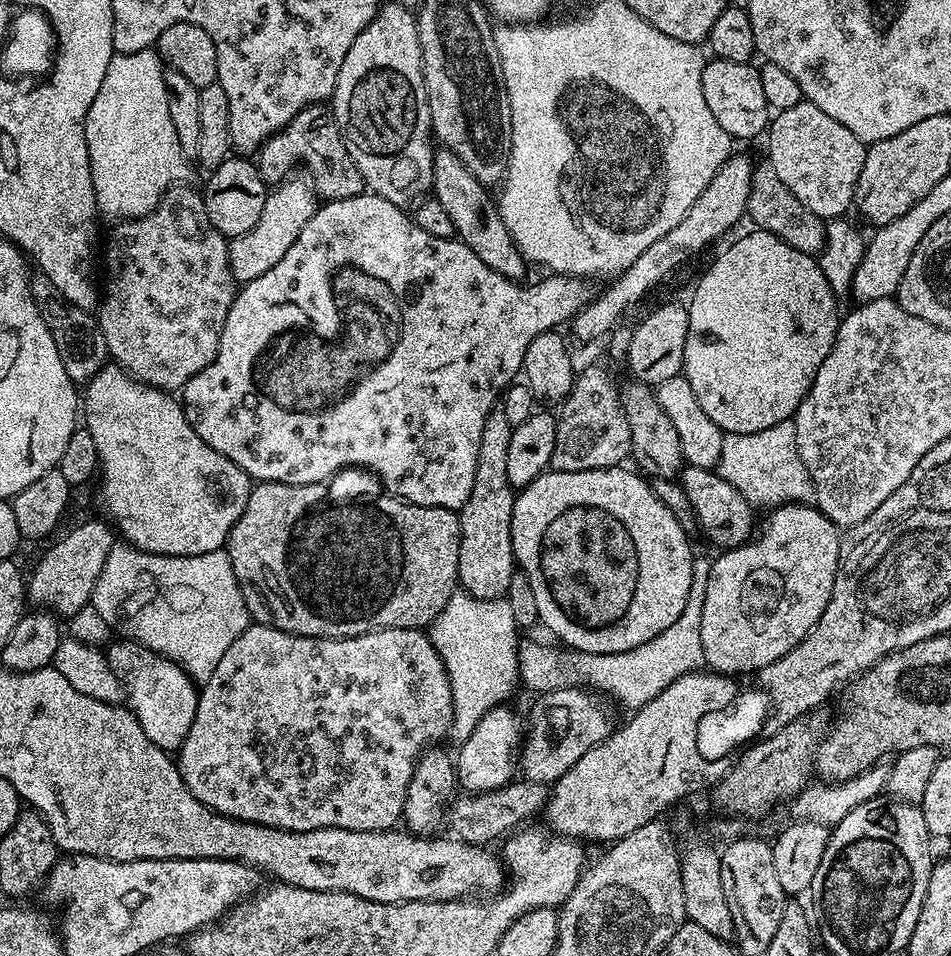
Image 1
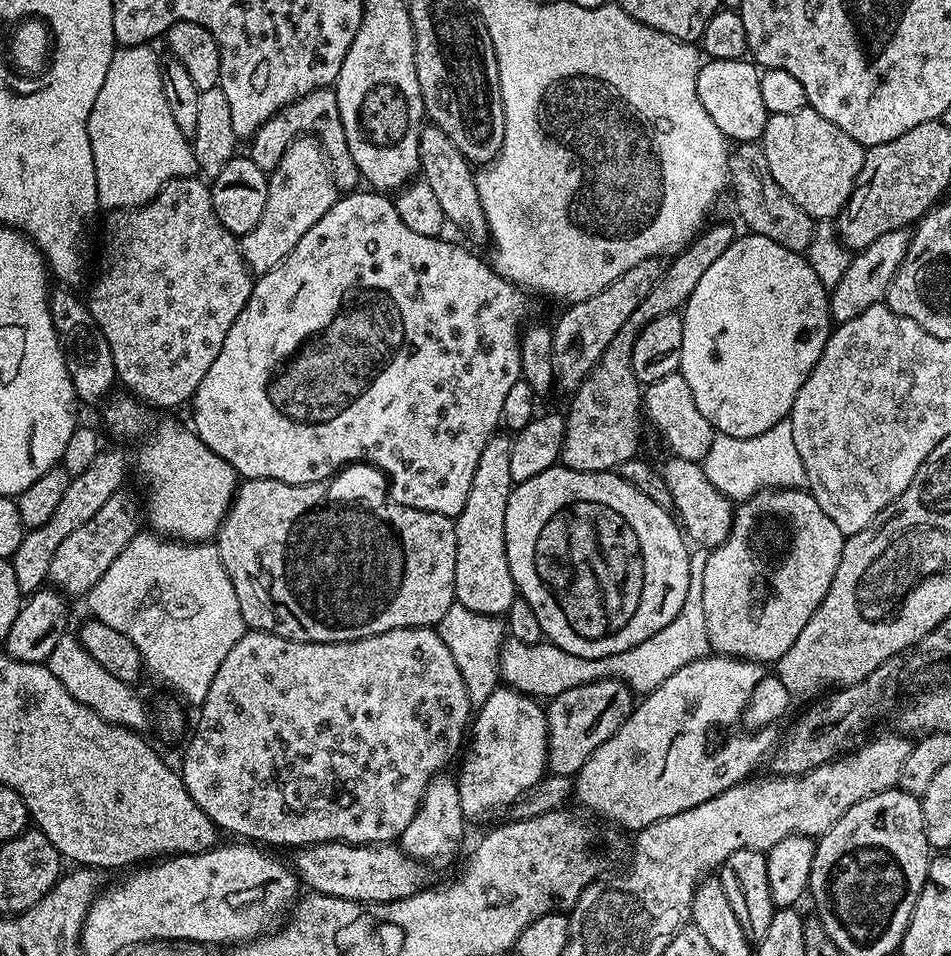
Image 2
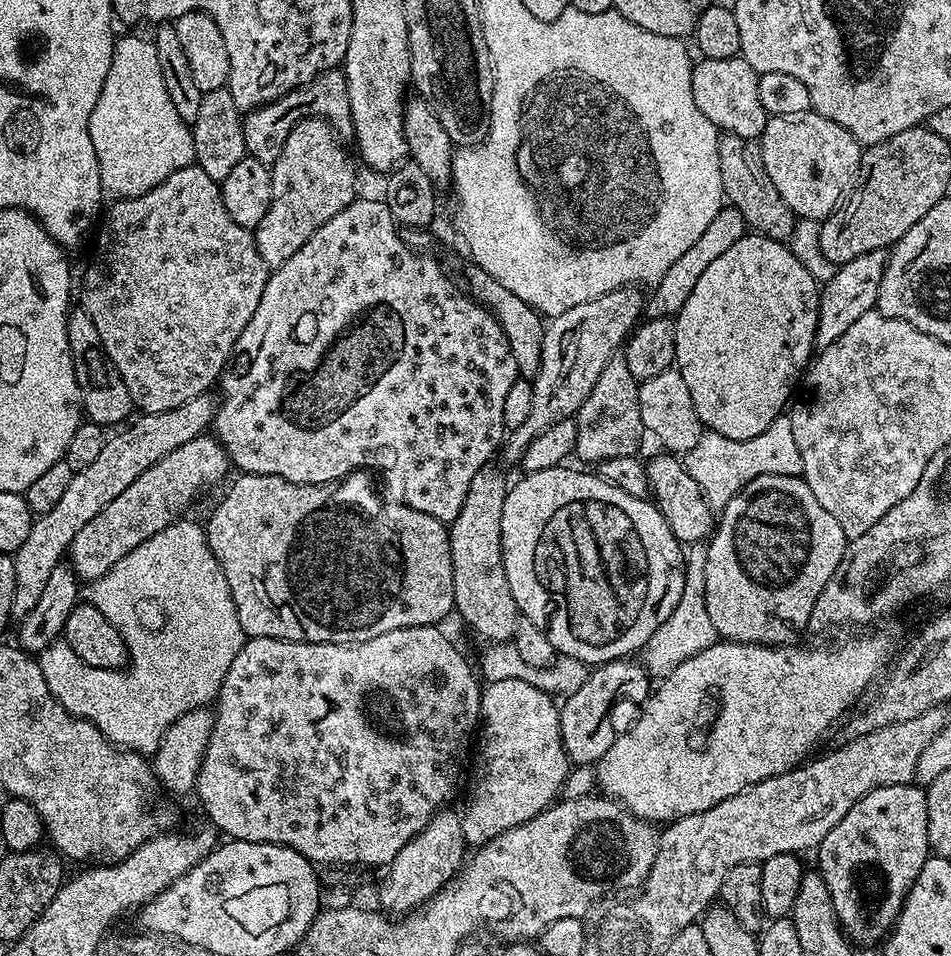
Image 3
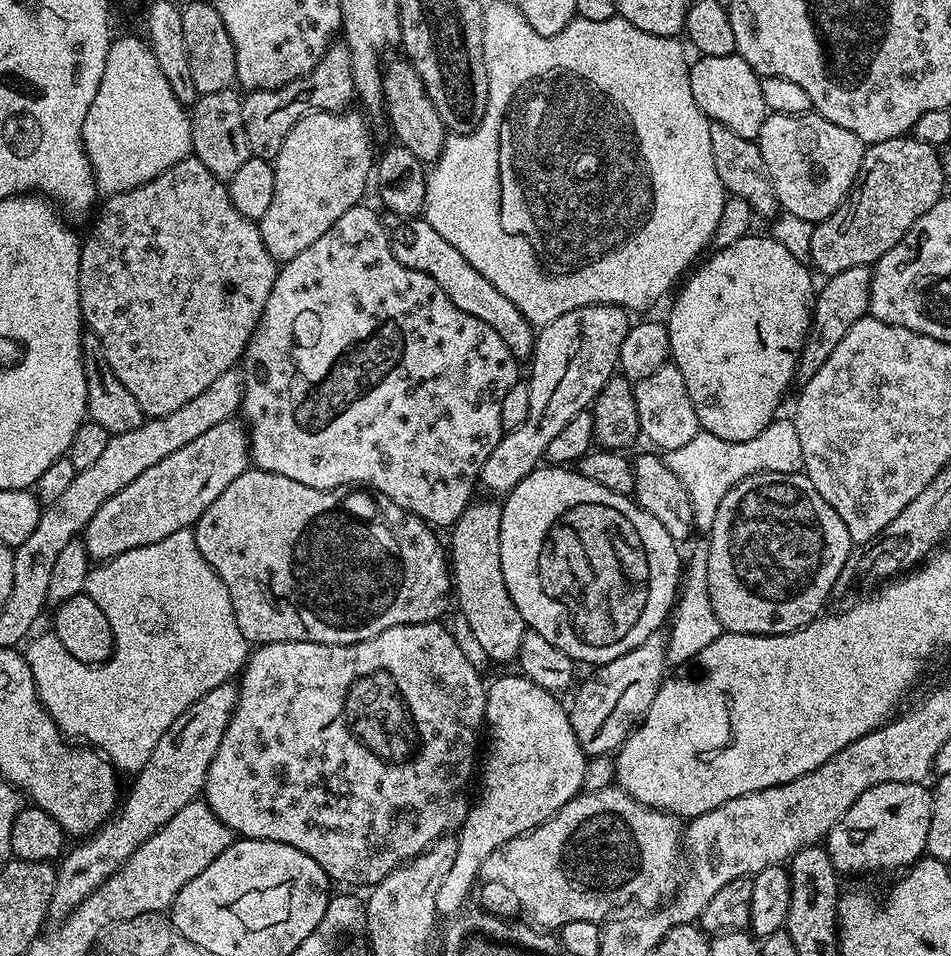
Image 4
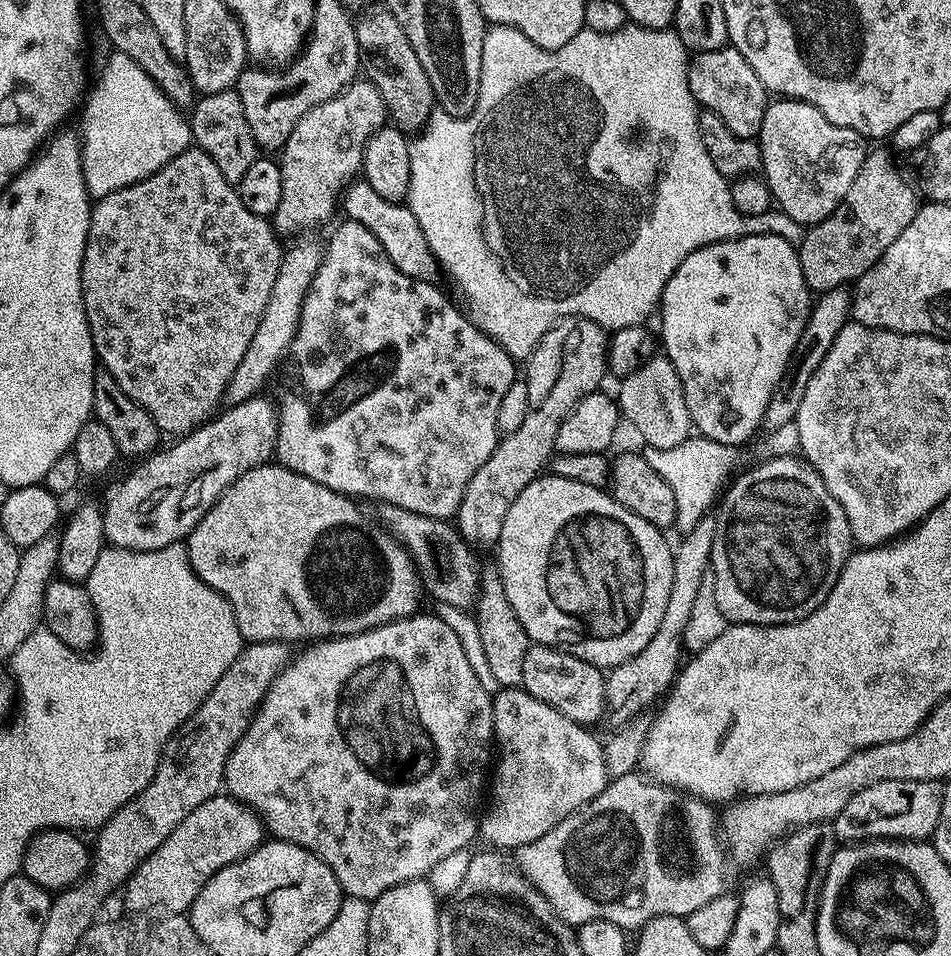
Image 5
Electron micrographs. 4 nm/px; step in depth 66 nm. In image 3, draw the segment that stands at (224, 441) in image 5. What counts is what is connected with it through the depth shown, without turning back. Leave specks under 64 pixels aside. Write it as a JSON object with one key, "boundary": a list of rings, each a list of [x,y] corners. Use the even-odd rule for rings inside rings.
{"boundary":[[[205,434],[186,442],[166,458],[150,466],[102,514],[94,514],[68,547],[67,559],[70,567],[81,581],[91,582],[102,578],[114,562],[126,558],[134,546],[146,542],[154,534],[166,530],[166,526],[176,523],[184,504],[188,504],[203,488],[216,484],[230,469],[230,461],[215,435]]]}

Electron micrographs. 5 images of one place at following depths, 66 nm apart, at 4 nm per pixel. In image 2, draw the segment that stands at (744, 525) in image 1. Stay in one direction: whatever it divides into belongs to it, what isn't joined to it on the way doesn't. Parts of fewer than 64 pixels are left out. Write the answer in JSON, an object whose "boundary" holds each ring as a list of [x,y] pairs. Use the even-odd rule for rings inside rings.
{"boundary":[[[672,456],[664,466],[662,465],[662,473],[666,487],[673,498],[674,515],[685,537],[693,545],[709,550],[726,542],[732,529],[734,504],[720,493],[718,486],[714,486],[710,478],[706,478],[703,467],[697,461]]]}

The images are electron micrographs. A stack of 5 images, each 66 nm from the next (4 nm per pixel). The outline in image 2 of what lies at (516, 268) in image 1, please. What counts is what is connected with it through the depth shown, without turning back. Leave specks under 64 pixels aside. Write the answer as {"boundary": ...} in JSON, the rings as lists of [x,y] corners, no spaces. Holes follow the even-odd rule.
{"boundary":[[[425,123],[420,130],[418,142],[418,154],[420,155],[419,175],[433,188],[434,195],[438,197],[438,203],[442,206],[442,214],[449,225],[461,228],[474,243],[480,244],[489,239],[488,219],[482,210],[482,198],[478,194],[478,186],[474,175],[473,165],[442,134],[442,130],[436,124]]]}

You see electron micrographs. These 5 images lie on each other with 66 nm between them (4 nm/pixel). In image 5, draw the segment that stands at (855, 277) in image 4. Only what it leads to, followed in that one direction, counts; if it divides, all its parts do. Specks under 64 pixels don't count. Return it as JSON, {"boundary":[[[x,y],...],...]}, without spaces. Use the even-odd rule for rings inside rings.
{"boundary":[[[844,286],[832,288],[815,297],[812,313],[808,315],[808,321],[802,330],[802,338],[798,338],[798,346],[794,350],[792,360],[786,366],[784,376],[780,379],[776,395],[772,397],[770,406],[766,408],[763,422],[765,429],[771,430],[795,421],[798,406],[802,406],[802,398],[806,395],[806,385],[810,383],[810,378],[814,378],[814,370],[822,366],[822,358],[826,358],[830,346],[834,346],[834,338],[838,338],[838,330],[842,330],[844,325],[849,323],[853,297],[853,293]]]}

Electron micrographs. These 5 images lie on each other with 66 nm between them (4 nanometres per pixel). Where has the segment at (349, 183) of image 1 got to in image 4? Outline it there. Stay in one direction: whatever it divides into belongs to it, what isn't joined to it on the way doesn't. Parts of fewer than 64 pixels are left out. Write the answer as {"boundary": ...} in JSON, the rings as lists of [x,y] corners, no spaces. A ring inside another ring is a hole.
{"boundary":[[[334,42],[326,54],[302,78],[281,88],[248,92],[242,99],[242,126],[246,126],[246,138],[250,142],[252,155],[263,160],[275,161],[286,134],[290,134],[293,124],[310,112],[343,112],[353,103],[356,95],[352,55],[347,43]]]}

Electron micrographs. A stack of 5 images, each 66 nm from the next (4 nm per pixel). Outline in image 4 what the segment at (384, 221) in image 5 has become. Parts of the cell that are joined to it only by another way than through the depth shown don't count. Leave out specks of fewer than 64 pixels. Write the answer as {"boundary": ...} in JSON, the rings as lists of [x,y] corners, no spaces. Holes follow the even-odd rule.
{"boundary":[[[401,219],[396,225],[391,225],[390,239],[392,253],[398,262],[410,270],[418,270],[434,278],[434,282],[442,286],[442,292],[446,298],[450,298],[450,302],[454,302],[454,306],[458,306],[458,310],[490,325],[498,338],[506,342],[517,362],[531,361],[532,352],[536,348],[537,329],[524,317],[522,310],[518,310],[518,306],[514,306],[514,302],[510,302],[510,298],[506,298],[506,294],[502,294],[494,282],[478,274],[478,270],[474,270],[474,266],[470,266],[470,262],[466,262],[466,258],[462,258],[462,254],[458,254],[458,250],[454,250],[454,246],[450,246],[450,242],[446,242],[446,238],[442,238],[442,234],[438,234],[438,230],[434,230],[428,220]]]}

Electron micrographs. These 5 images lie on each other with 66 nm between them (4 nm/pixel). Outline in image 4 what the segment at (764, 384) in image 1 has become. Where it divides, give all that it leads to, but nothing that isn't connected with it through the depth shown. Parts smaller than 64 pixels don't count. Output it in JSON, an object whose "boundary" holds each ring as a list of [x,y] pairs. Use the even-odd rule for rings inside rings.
{"boundary":[[[749,234],[738,242],[730,246],[713,251],[712,257],[685,282],[679,285],[680,293],[676,296],[676,301],[672,304],[672,309],[668,312],[666,323],[670,334],[670,357],[671,363],[675,364],[678,370],[682,370],[682,382],[686,382],[686,390],[690,394],[690,402],[694,406],[694,414],[698,414],[698,422],[703,431],[714,434],[726,442],[746,442],[766,426],[777,419],[776,407],[780,404],[780,399],[784,396],[784,391],[788,388],[788,383],[793,383],[796,375],[796,365],[800,363],[800,351],[804,345],[804,339],[808,333],[808,327],[812,324],[812,306],[814,303],[814,284],[812,288],[812,276],[809,265],[805,261],[794,258],[786,246],[782,246],[771,235],[756,236]]]}

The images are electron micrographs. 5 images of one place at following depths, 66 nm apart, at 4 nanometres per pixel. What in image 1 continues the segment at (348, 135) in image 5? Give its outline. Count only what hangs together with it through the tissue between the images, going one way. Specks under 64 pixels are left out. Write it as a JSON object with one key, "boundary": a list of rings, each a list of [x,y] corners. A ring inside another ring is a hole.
{"boundary":[[[289,178],[280,181],[269,191],[266,206],[262,206],[262,215],[254,222],[254,230],[228,240],[228,260],[232,263],[232,277],[238,282],[247,282],[266,274],[270,266],[278,266],[286,255],[286,250],[294,246],[302,226],[310,222],[318,207],[318,197],[307,179]]]}

